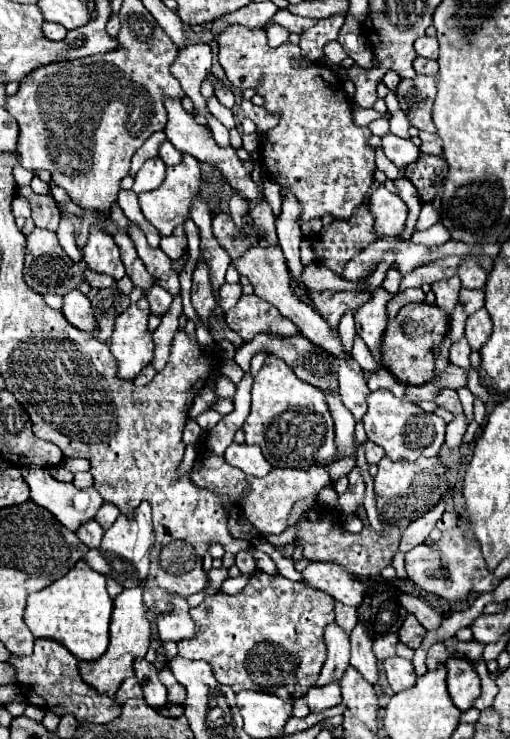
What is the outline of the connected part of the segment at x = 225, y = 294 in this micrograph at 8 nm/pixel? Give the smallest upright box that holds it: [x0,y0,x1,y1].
[220,284,242,312]

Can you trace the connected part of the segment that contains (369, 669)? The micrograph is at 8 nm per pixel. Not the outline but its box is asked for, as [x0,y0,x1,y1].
[350,620,378,684]

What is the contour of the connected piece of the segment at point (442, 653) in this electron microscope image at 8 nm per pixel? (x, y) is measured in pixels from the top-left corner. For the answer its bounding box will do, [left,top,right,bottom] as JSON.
[426,644,450,670]

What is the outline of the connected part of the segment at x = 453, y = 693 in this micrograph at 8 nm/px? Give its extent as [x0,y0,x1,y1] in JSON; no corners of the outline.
[446,658,480,712]

